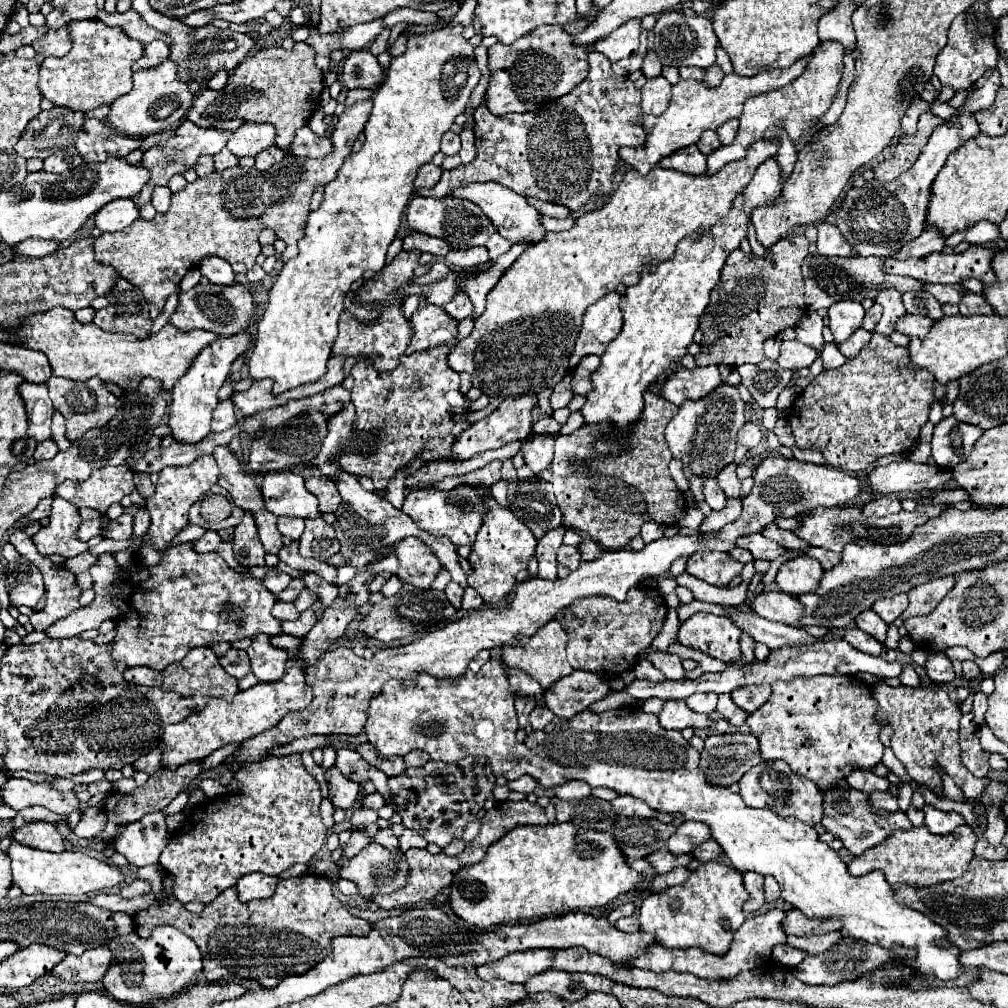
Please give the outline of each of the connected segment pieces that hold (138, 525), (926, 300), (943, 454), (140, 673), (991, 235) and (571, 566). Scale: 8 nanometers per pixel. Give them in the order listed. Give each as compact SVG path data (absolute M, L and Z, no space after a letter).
M138 510L138 514L134 516L134 538L138 538L138 536L144 536L146 532L148 532L148 528L150 528L150 514L148 514L148 510Z
M906 292L904 306L906 306L908 314L922 314L922 316L928 316L932 320L944 318L940 302L928 292Z
M954 416L942 418L932 436L932 458L936 460L936 466L952 470L956 464L964 462L972 454L972 448L982 434L982 428L964 424Z
M144 666L126 668L124 680L132 682L132 684L142 684L142 686L160 686L162 684L162 672L156 672L152 668L144 668Z
M978 222L972 228L964 230L964 232L956 232L952 236L948 236L946 247L958 246L960 242L968 242L969 245L982 245L996 240L1000 236L1000 230L996 224L992 222Z
M562 544L557 552L557 561L566 566L568 570L576 570L580 564L580 554L578 548Z

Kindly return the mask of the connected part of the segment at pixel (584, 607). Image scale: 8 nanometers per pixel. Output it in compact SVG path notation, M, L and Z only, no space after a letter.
M632 586L624 602L608 600L608 596L590 596L576 600L570 608L562 608L556 620L568 634L568 664L576 670L590 670L602 678L618 678L622 672L632 670L642 648L662 630L666 618L666 602L660 592L648 586Z

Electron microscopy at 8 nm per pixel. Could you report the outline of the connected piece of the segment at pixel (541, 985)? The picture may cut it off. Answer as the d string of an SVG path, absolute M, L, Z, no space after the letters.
M550 970L540 976L532 976L530 982L526 982L524 986L526 986L526 990L530 990L530 994L548 990L552 994L558 994L558 996L570 1000L570 1002L582 1000L588 994L588 990L584 990L584 986L574 982L572 974L560 972L560 970Z

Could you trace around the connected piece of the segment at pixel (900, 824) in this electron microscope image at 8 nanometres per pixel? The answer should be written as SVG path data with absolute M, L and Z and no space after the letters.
M844 782L836 784L836 788L832 788L830 796L826 792L822 792L824 796L824 818L822 824L828 832L832 832L838 840L842 840L844 848L852 854L852 856L860 856L864 850L880 844L884 838L888 838L894 830L908 830L912 824L908 820L908 816L904 812L890 812L892 818L884 818L884 814L888 812L876 812L870 804L868 804L868 794L858 792L850 786L846 786Z

